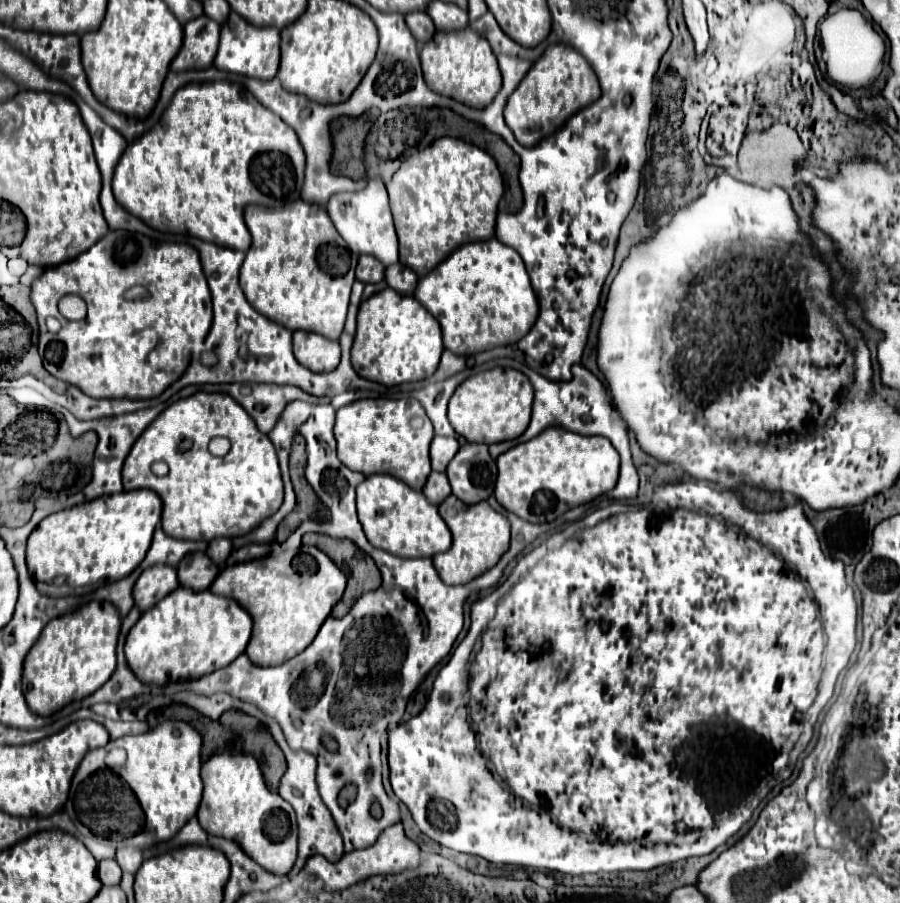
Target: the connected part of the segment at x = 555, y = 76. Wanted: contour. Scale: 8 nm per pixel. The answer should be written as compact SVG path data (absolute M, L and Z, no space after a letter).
M551 45L511 93L505 107L505 121L521 145L533 147L541 139L553 135L553 131L561 129L581 107L587 107L599 97L601 89L597 75L585 57L567 45Z

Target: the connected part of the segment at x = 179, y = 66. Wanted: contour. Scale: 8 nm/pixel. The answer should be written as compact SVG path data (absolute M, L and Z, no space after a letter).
M201 15L185 25L183 47L171 63L171 71L201 71L213 65L219 45L219 25Z

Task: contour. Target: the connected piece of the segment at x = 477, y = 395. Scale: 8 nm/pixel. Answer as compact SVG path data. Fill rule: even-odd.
M489 369L481 371L469 379L465 379L457 393L453 393L449 401L449 423L455 433L465 437L467 441L477 443L501 443L509 439L517 439L529 425L531 419L531 403L533 403L533 387L529 379L515 369Z

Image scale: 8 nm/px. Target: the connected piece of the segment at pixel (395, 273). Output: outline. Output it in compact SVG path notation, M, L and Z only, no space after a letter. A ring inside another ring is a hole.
M395 263L395 265L389 265L387 269L385 269L385 283L391 287L391 289L395 289L395 291L401 291L403 295L413 295L413 289L417 287L417 275L409 269L409 267L405 267L405 265L401 265L401 263Z

